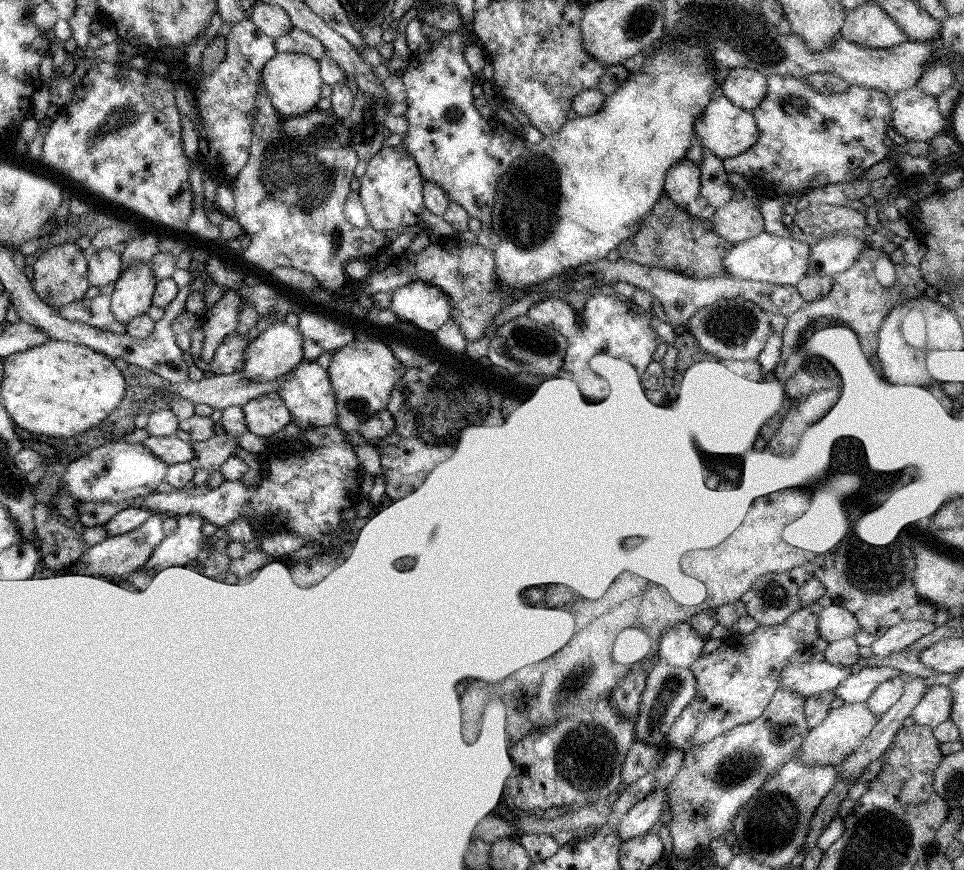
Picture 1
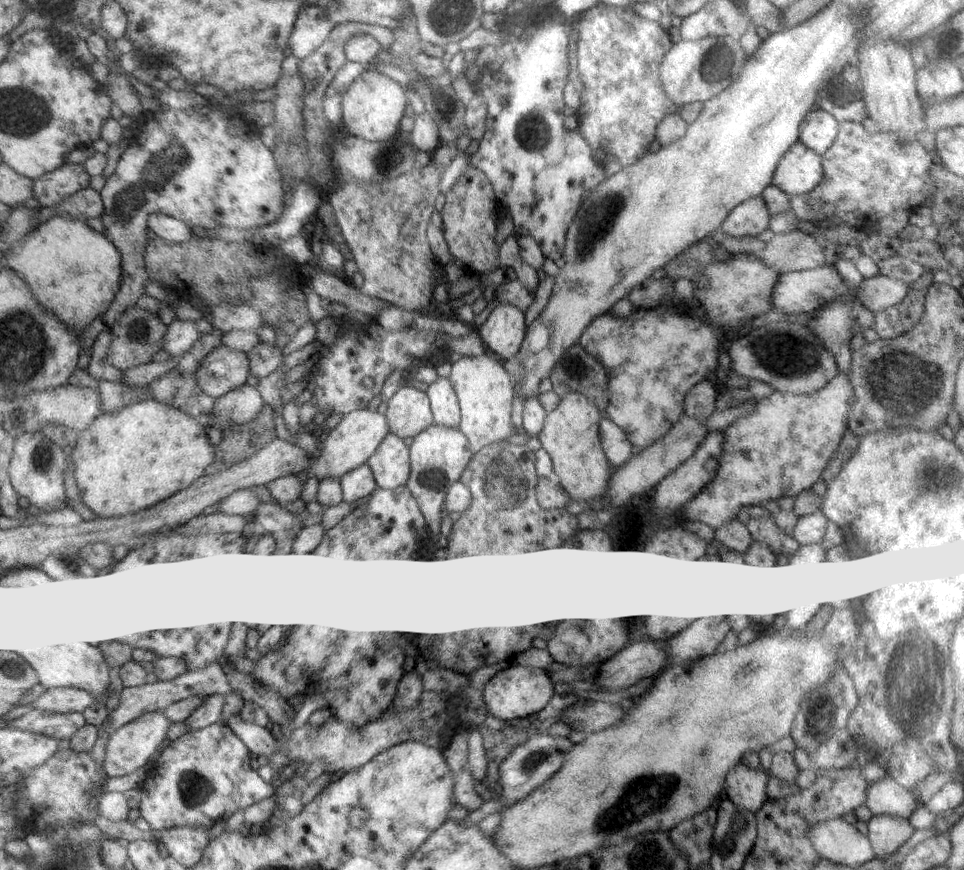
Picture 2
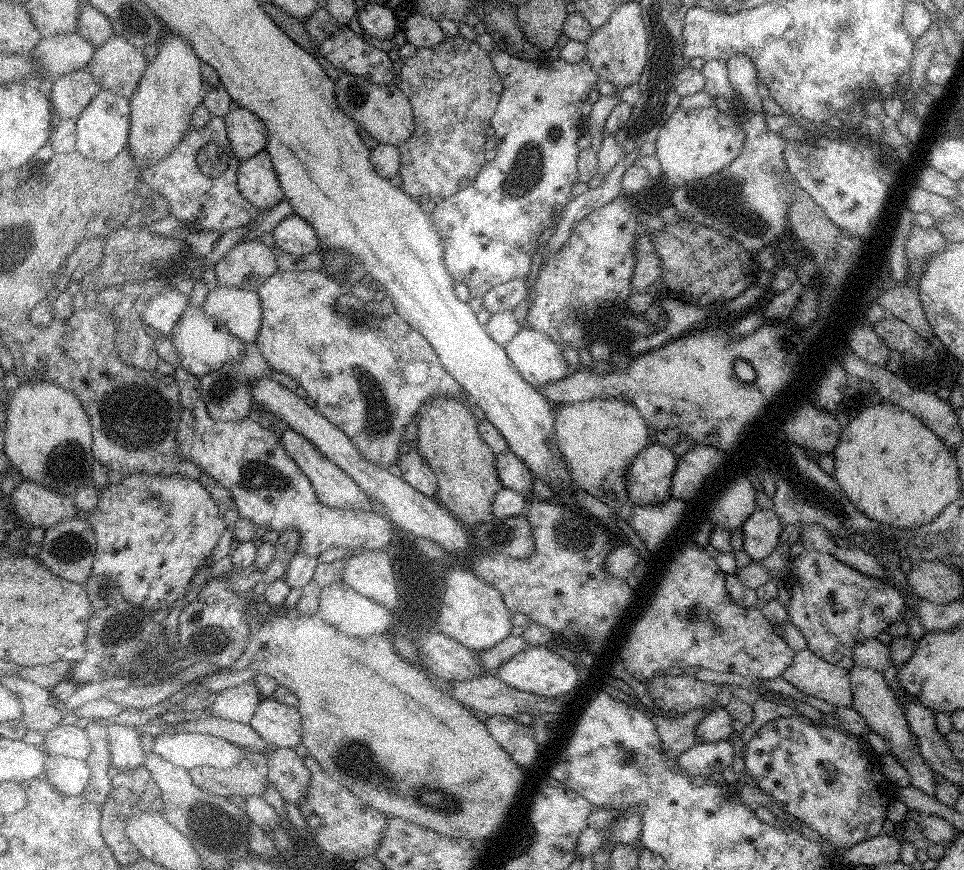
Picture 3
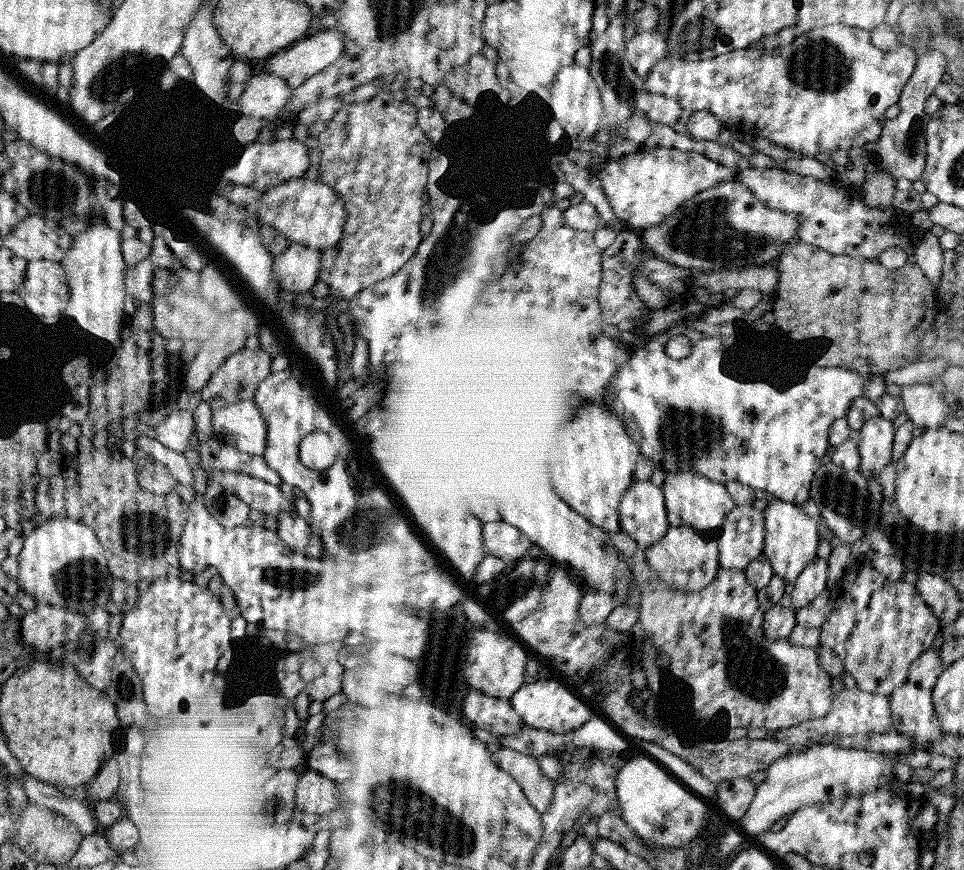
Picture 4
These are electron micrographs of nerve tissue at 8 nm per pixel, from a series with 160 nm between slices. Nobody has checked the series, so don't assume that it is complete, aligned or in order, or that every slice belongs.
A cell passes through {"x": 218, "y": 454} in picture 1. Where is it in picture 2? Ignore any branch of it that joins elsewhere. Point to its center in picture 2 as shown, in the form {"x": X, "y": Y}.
{"x": 285, "y": 524}

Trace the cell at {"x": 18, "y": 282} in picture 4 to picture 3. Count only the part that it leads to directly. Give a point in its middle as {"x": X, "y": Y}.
{"x": 71, "y": 95}

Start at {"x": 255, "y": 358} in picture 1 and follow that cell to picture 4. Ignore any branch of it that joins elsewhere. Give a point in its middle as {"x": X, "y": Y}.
{"x": 791, "y": 544}

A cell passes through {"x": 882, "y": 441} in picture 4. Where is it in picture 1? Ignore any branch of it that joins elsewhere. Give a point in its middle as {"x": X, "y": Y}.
{"x": 133, "y": 291}

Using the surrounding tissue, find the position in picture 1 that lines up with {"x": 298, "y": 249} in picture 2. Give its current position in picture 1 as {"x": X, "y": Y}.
{"x": 190, "y": 222}

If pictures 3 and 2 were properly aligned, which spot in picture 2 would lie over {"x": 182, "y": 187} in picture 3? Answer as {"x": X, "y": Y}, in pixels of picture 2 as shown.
{"x": 869, "y": 192}

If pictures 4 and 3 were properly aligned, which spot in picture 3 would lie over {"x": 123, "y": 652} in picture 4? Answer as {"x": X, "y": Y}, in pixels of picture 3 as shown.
{"x": 108, "y": 554}

